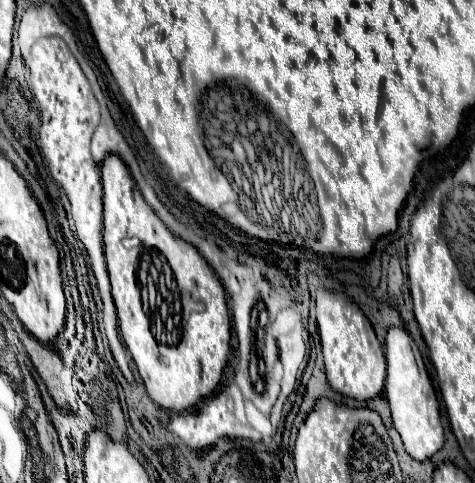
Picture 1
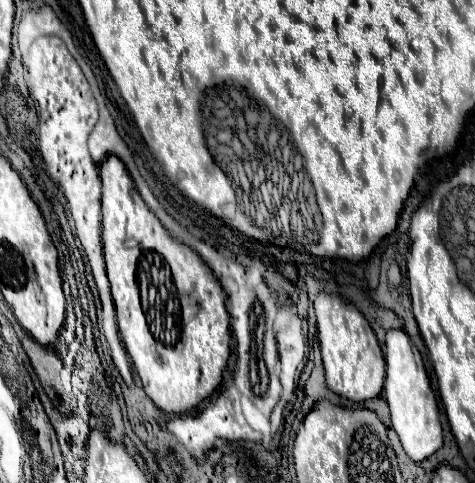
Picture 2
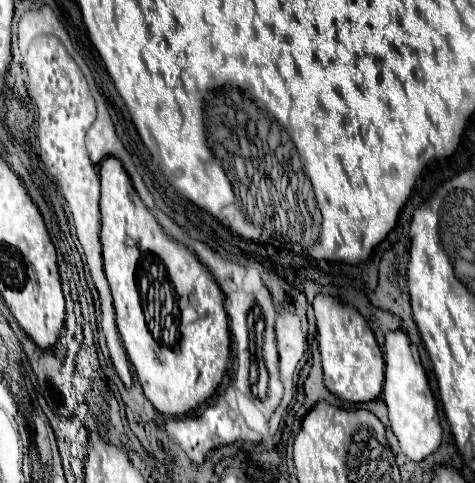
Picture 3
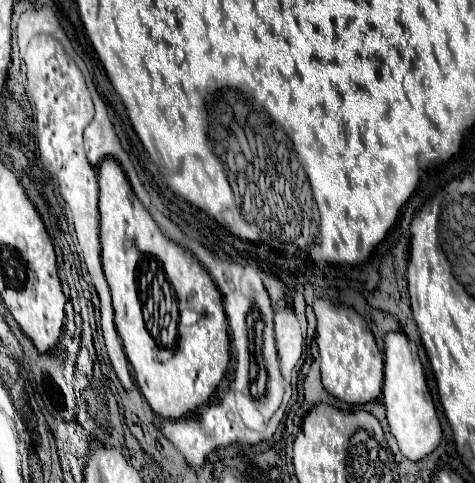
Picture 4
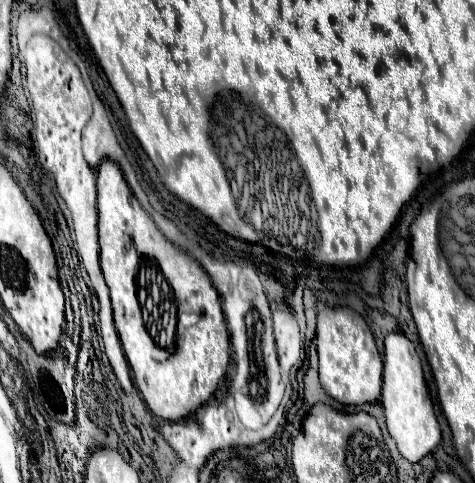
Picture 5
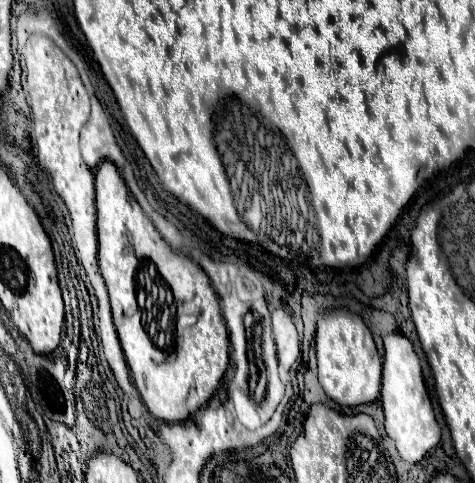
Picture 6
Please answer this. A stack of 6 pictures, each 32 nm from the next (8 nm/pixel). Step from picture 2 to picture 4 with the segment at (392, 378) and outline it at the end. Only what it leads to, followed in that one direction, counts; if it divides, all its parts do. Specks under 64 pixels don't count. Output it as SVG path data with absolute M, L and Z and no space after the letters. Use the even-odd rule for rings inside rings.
M388 332L384 340L384 386L382 386L382 402L386 406L386 416L390 424L390 432L398 440L400 452L408 460L422 460L430 452L434 452L442 440L442 428L436 416L436 408L432 402L432 394L426 384L426 376L422 366L414 360L410 342L404 332Z

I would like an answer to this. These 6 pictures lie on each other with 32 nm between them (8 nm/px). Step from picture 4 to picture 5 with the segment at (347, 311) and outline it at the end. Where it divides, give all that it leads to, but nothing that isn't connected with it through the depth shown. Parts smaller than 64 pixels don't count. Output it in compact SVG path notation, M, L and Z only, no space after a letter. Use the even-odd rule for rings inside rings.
M324 302L316 304L318 328L316 328L316 348L320 356L320 382L322 388L342 404L366 404L376 402L382 390L382 356L376 348L374 336L366 320L346 306L328 306Z

